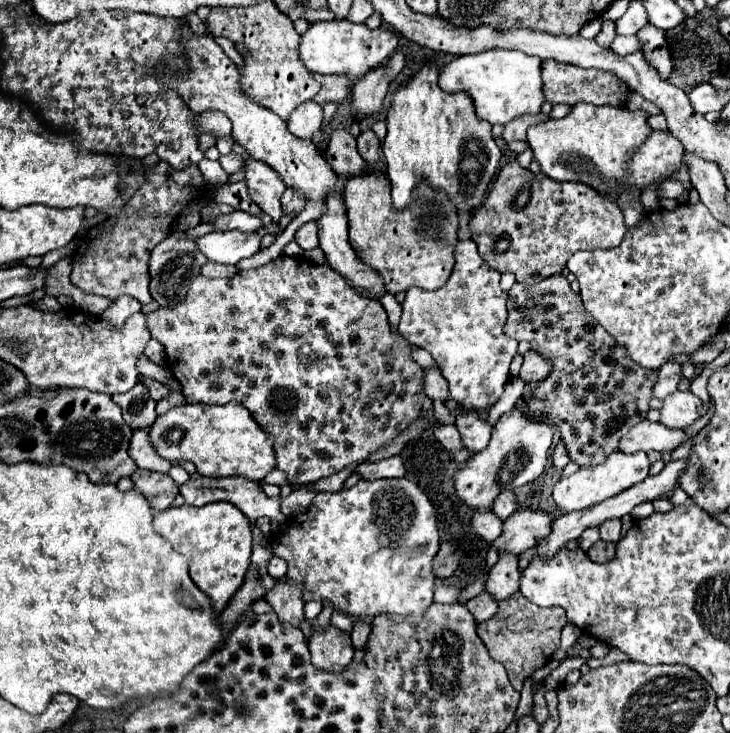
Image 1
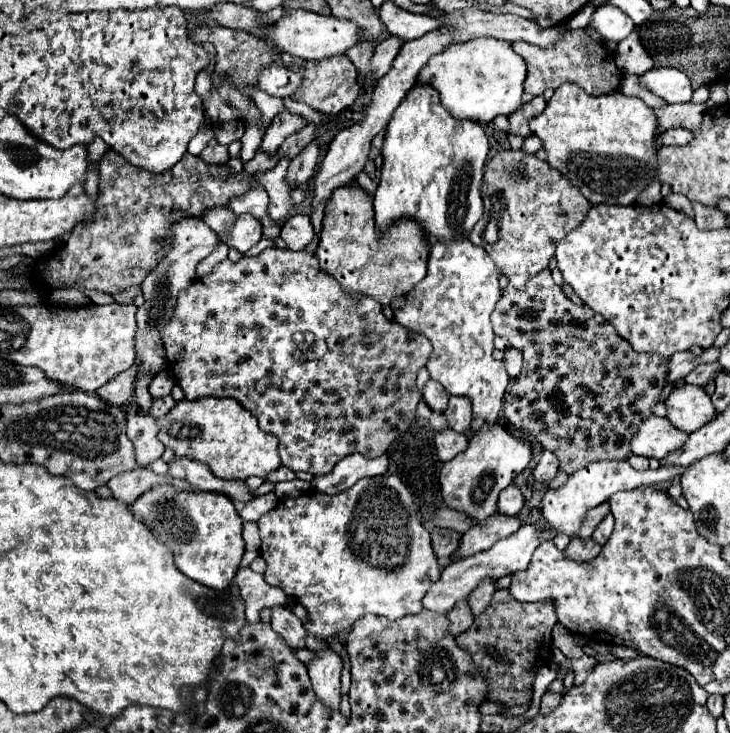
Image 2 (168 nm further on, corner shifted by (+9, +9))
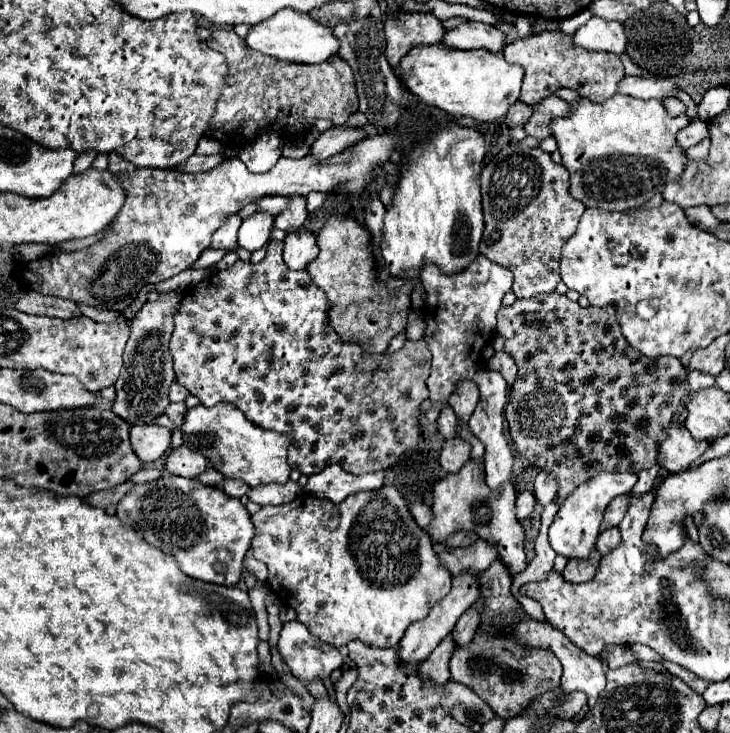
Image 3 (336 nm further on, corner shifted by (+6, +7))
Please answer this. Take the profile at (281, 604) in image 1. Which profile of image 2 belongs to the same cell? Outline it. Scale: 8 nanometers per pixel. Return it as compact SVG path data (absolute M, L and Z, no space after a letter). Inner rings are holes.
M273 607L271 609L271 627L273 631L277 631L277 635L281 635L281 639L285 639L285 643L297 651L297 649L305 649L305 637L307 631L303 629L303 623L299 617L295 617L289 609L285 607Z

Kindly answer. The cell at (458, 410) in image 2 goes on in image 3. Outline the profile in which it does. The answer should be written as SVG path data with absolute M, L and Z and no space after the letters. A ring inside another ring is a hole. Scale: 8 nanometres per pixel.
M462 381L460 385L456 385L452 397L448 399L448 405L452 405L458 421L468 423L472 411L476 409L478 403L478 389L472 381Z

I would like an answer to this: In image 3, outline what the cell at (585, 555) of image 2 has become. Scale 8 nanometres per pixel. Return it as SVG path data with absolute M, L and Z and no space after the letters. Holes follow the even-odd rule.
M594 549L594 551L590 553L590 557L588 557L588 559L584 559L584 561L570 559L570 561L566 563L564 571L562 571L564 579L566 579L566 581L570 581L570 583L584 583L584 581L592 579L592 577L594 577L594 573L596 573L596 567L598 567L600 557L602 557L602 555L600 555L600 551L598 551L598 549Z

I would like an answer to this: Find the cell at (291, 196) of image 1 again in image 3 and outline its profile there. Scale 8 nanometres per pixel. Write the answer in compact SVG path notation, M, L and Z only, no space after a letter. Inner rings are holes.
M332 127L324 131L310 147L310 155L316 161L326 161L334 153L342 153L344 149L352 147L356 141L364 139L364 131L356 127Z

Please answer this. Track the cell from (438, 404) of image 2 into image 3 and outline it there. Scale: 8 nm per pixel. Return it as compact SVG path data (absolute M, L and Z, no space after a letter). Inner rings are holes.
M444 405L442 411L440 411L440 417L438 417L438 431L444 435L444 439L450 439L450 437L456 437L456 415L452 411L450 405Z

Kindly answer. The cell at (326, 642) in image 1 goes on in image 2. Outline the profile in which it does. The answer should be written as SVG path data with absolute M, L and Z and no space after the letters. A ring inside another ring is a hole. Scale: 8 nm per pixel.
M319 651L317 659L307 665L309 677L311 677L311 687L321 703L329 707L331 711L339 711L341 703L341 693L339 693L339 677L341 677L341 657L331 651Z

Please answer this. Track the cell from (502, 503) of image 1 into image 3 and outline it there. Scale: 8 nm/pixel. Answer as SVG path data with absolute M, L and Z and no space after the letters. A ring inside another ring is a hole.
M520 491L516 497L516 517L520 521L526 519L534 511L534 503L536 503L536 499L530 491Z

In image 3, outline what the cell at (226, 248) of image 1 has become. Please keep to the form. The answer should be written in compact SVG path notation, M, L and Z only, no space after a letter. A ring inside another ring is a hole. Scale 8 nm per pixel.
M256 211L254 215L246 217L238 229L238 245L252 251L258 251L264 247L270 239L274 217L270 213L260 213Z

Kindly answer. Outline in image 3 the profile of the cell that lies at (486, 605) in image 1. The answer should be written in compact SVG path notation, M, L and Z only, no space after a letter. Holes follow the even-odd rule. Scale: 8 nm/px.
M450 633L448 637L444 637L444 639L440 641L440 645L438 645L438 647L428 655L428 659L420 665L420 675L422 675L422 677L430 675L432 681L436 681L436 683L448 681L448 679L450 679L448 661L450 661L454 649L456 649L456 643L454 643L452 633Z

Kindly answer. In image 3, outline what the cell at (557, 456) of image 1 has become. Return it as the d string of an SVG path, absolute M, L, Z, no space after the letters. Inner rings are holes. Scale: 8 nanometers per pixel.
M540 471L536 481L534 481L534 497L540 505L546 505L550 503L558 493L558 483L556 483L556 477L552 473L546 473L546 471Z

